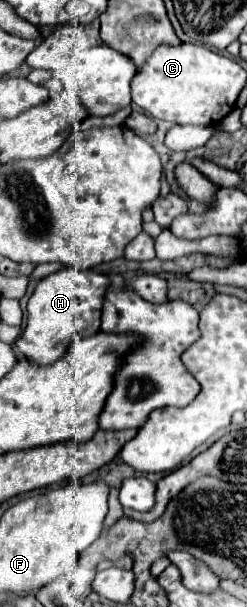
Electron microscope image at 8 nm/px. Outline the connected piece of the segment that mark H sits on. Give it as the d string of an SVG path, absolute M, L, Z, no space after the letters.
M62 268L42 278L28 300L28 322L22 338L16 340L16 348L24 360L34 366L46 366L66 354L66 348L74 340L94 336L100 330L100 312L104 290L110 280L90 270L80 272L74 268Z

